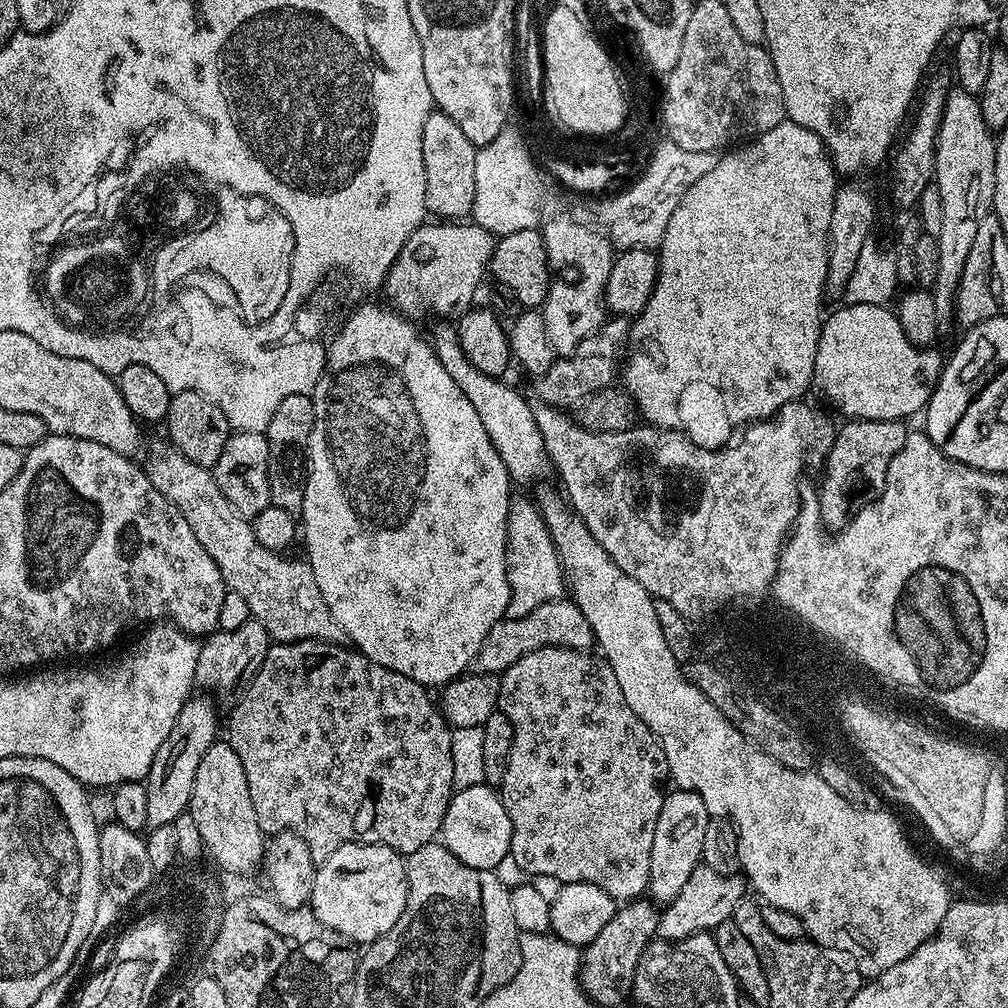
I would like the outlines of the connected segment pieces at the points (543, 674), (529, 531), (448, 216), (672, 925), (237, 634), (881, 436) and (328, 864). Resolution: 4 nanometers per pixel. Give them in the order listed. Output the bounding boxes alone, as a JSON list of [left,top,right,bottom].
[[499,648,669,902],[506,499,566,618],[422,110,477,222],[656,864,747,942],[196,619,273,701],[818,419,910,530],[310,842,408,946]]

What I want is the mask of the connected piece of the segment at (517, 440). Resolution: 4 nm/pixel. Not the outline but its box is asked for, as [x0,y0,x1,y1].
[430,322,550,481]

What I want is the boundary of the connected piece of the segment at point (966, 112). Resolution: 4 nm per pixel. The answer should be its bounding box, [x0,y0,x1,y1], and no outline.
[930,86,997,321]

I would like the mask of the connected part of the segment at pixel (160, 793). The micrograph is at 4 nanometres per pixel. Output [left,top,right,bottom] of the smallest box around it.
[146,695,218,829]

